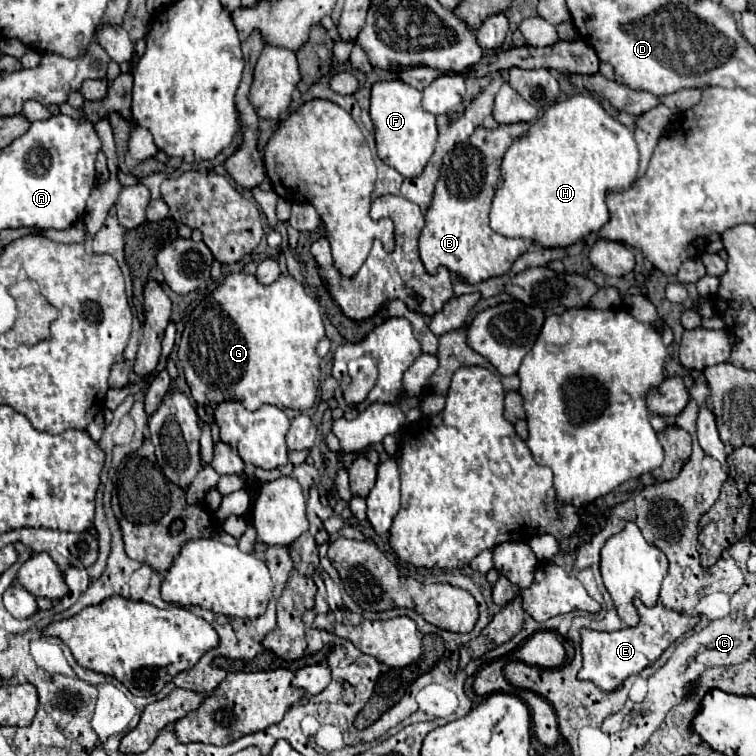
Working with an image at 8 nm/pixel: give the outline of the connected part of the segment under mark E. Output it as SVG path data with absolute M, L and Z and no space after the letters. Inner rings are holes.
M638 598L634 606L640 614L640 622L634 628L622 628L614 632L598 632L590 628L582 628L582 658L584 666L578 672L580 680L590 680L602 690L616 690L628 676L642 672L646 666L656 662L656 658L680 636L692 630L698 622L696 616L686 616L676 610L668 610L662 604L646 608Z

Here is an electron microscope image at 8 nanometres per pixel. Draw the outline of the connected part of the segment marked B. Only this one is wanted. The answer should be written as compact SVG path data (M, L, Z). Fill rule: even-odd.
M528 122L500 124L496 130L476 128L474 134L450 152L450 166L444 166L434 190L432 206L426 210L426 224L420 234L420 258L428 272L446 266L468 284L502 276L512 262L530 248L530 240L504 238L488 224L492 196L500 180L500 162L508 146L528 130Z

